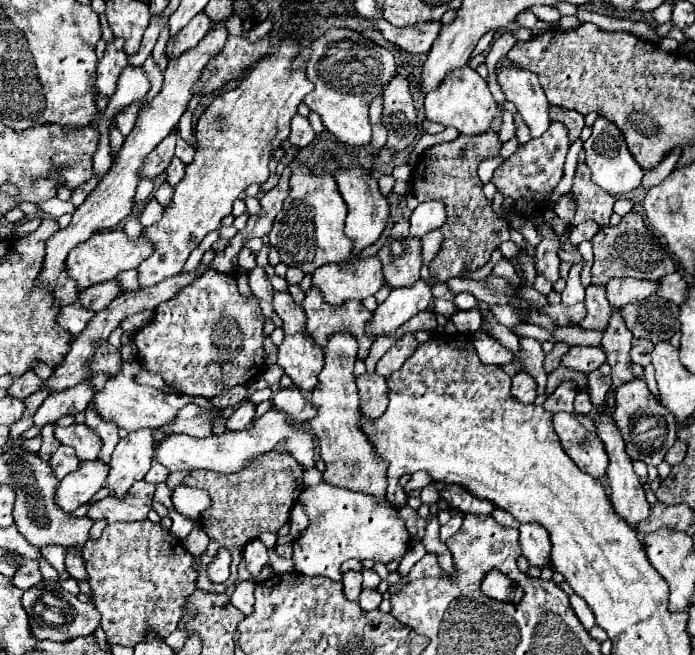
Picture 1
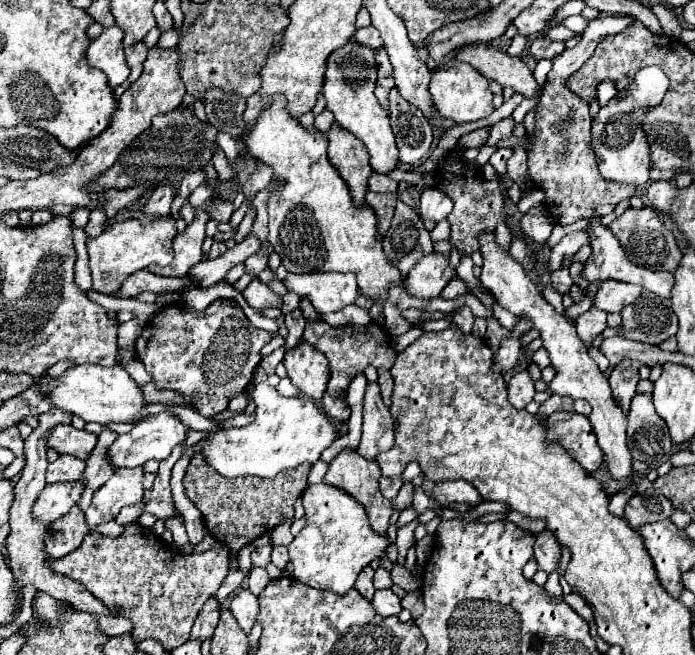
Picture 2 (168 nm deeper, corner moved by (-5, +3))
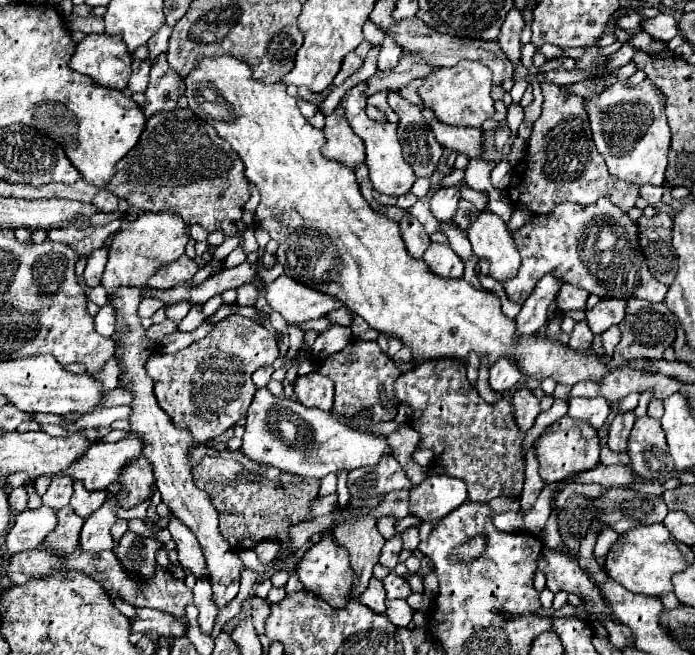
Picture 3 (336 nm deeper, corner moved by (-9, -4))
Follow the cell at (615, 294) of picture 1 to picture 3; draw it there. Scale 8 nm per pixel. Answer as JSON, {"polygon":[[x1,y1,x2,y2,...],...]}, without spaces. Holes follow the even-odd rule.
{"polygon":[[600,300,594,308,586,310,588,328,594,334,602,334,610,326,614,326,622,320,624,310,626,310,626,300]]}

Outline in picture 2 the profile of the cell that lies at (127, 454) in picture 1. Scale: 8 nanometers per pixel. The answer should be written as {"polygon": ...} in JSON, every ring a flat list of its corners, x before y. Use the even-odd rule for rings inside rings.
{"polygon":[[120,467,96,493,94,501,88,507,86,523,94,529,100,523,110,521,124,505,136,505,142,501,144,467]]}

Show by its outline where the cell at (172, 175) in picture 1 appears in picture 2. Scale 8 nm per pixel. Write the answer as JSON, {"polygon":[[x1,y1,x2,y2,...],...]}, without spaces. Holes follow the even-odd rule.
{"polygon":[[168,181,160,183,160,187,156,187,150,195,148,195,148,201,144,207,140,207,142,213,148,213,148,215,168,215,170,213,170,205,174,201,174,189,170,187]]}

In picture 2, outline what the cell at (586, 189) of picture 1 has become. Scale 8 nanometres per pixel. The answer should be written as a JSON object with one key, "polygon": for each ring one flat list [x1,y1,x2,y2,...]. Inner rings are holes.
{"polygon":[[604,15,588,21,588,27,584,29,580,43,572,49,564,49,560,55,552,59,552,69,542,87,542,101,536,107,534,127,534,135,538,137,538,149,534,149,534,153,528,155,528,173,530,179,546,191,546,207,560,225,570,225,578,219,588,219,592,215,604,217,612,213,620,201,632,197,636,191,636,185,610,183,600,177,598,161,590,147,592,119,588,115,588,103,570,93,564,85,566,77,578,71,582,63,586,63,592,57,596,45,602,39,606,39,608,35,622,33,632,23,634,17,628,15]]}

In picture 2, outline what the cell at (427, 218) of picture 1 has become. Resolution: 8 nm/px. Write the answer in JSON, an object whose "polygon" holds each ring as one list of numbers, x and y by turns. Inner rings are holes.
{"polygon":[[430,187,422,193,420,197,420,217,424,221,434,221,434,223,440,223,442,219,446,219,452,211,452,201,450,197,446,197,444,193,438,193,438,189]]}

